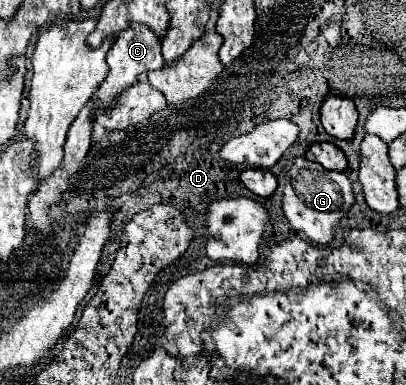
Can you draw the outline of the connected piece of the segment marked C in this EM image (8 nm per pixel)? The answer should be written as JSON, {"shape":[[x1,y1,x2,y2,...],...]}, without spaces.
{"shape":[[129,26,129,30,121,34,121,38,115,38,115,44,107,52,107,64,109,64,109,74,93,94,95,110,99,106,111,106,119,92,123,92,125,88,133,86,133,82,137,82,137,76,141,72,161,70,161,66,165,66,165,60,161,54,161,40,151,30,145,30,145,26]]}

